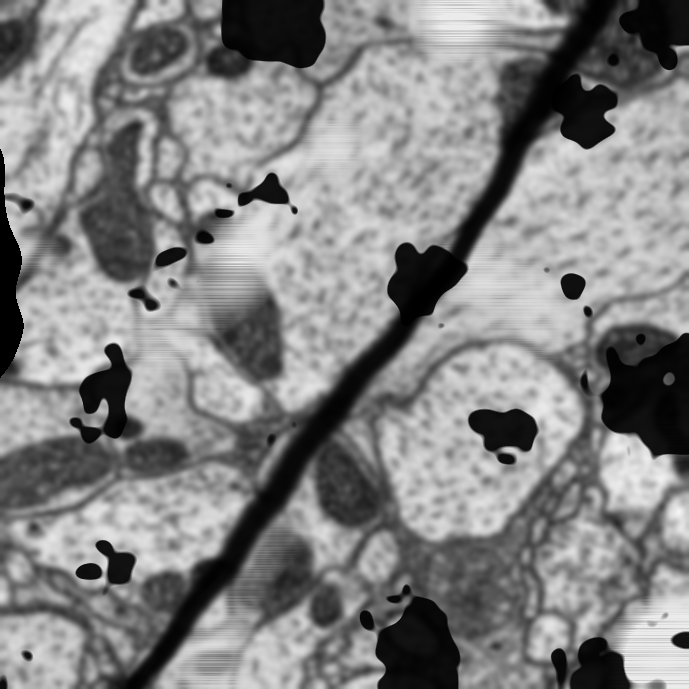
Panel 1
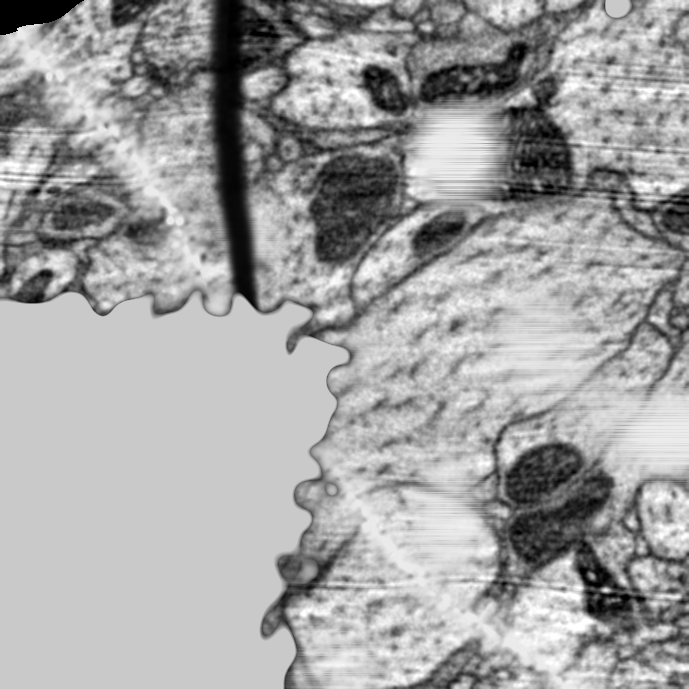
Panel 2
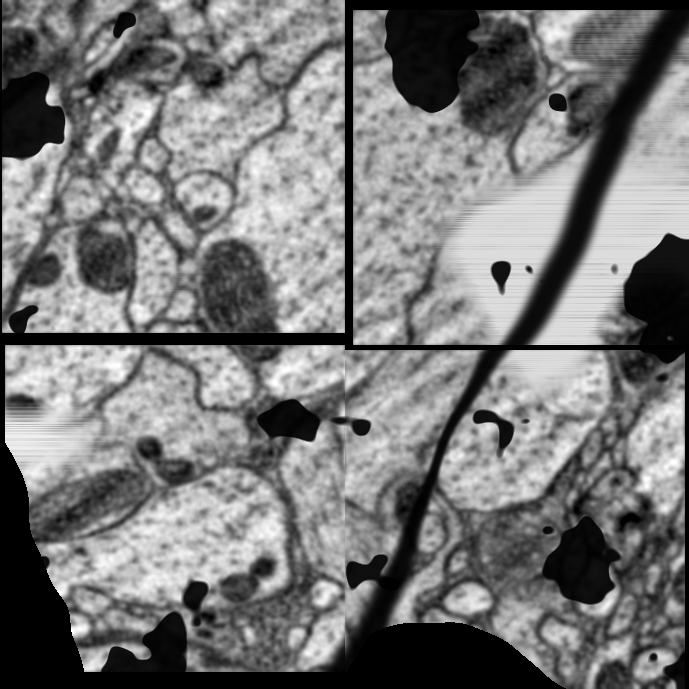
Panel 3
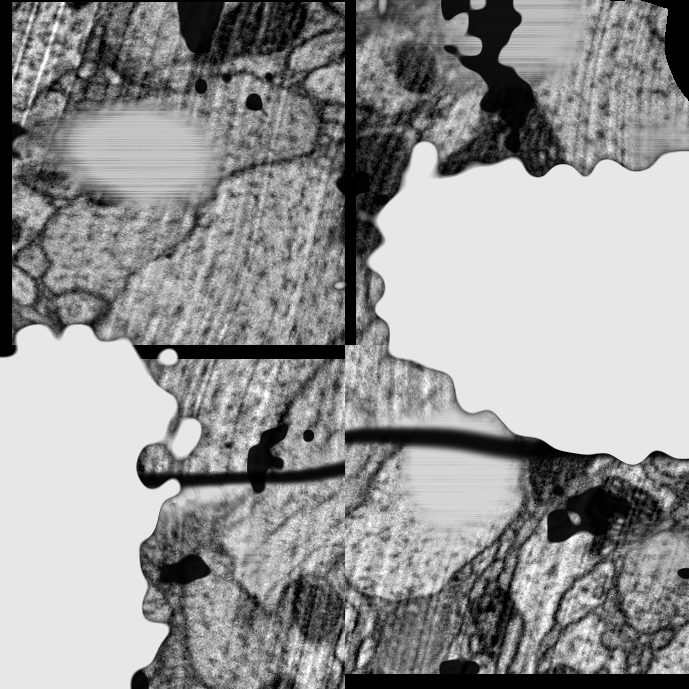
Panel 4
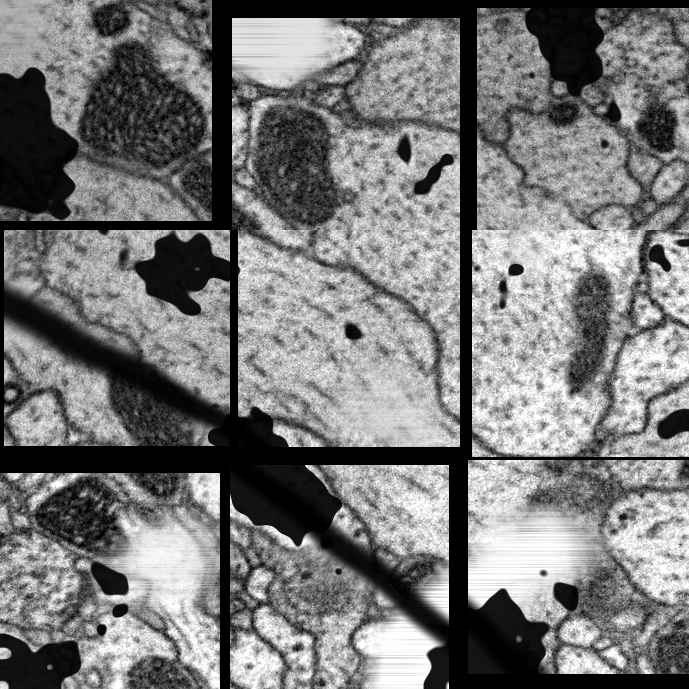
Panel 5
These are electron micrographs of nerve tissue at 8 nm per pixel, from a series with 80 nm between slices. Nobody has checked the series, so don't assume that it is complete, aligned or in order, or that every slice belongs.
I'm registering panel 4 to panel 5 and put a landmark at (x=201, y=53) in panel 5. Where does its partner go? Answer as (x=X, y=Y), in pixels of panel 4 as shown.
(x=448, y=110)

